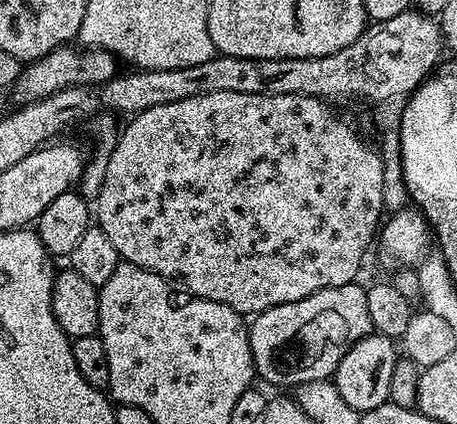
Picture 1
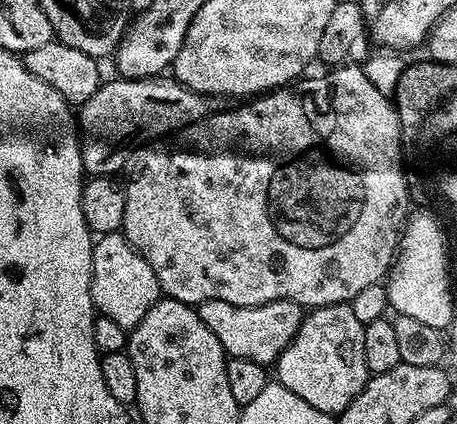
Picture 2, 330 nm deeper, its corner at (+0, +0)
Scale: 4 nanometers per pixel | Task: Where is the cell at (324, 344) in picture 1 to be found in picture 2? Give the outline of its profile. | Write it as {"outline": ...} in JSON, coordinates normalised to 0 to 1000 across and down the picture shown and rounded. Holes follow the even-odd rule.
{"outline":[[[462,708],[433,722],[442,759],[468,778],[468,797],[486,807],[492,833],[505,844],[547,844],[547,854],[565,854],[580,863],[602,861],[604,849],[635,816],[635,807],[652,788],[670,736],[639,708],[602,708],[573,722],[523,726],[503,712]]]}

